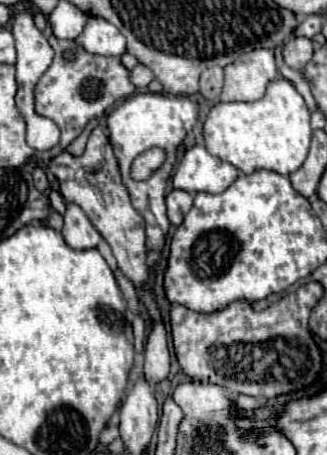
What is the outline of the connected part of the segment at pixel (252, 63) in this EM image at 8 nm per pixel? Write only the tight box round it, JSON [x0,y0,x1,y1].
[222,50,278,102]

